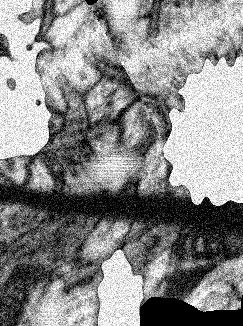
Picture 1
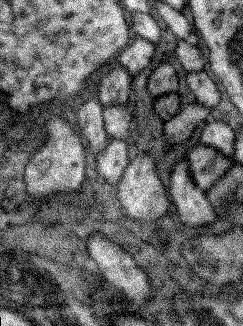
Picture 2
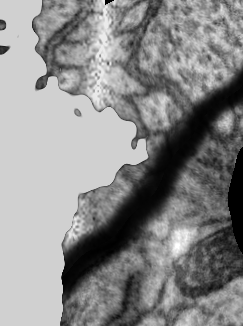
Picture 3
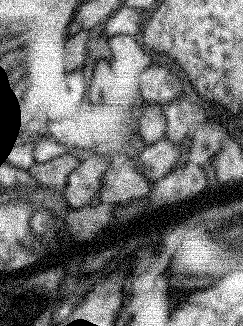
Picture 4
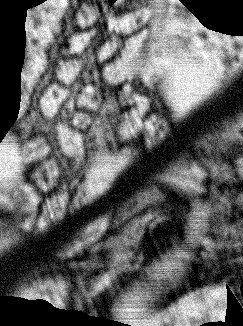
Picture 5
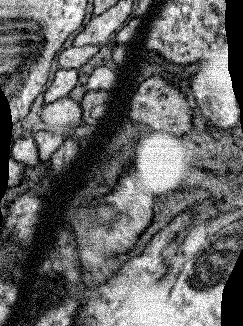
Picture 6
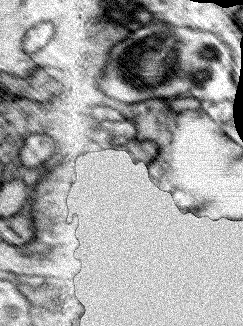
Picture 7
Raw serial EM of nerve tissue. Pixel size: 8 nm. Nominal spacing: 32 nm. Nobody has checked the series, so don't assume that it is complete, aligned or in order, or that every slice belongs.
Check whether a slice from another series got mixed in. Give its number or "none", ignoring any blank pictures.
7

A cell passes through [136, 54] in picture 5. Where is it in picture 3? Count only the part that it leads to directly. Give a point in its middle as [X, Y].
[131, 18]

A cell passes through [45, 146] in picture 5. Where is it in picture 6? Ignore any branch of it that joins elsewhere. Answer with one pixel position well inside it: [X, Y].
[45, 142]

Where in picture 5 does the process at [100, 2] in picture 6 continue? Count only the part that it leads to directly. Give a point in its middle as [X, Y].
[88, 15]

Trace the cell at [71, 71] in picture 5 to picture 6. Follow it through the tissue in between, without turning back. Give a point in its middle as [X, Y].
[76, 56]

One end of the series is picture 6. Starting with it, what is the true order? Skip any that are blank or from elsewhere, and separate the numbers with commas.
6, 3, 4, 1, 2, 5

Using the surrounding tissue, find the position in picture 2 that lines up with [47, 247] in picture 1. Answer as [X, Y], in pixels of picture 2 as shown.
[177, 281]

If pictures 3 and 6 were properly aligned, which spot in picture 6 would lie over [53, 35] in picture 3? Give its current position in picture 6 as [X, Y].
[61, 45]

